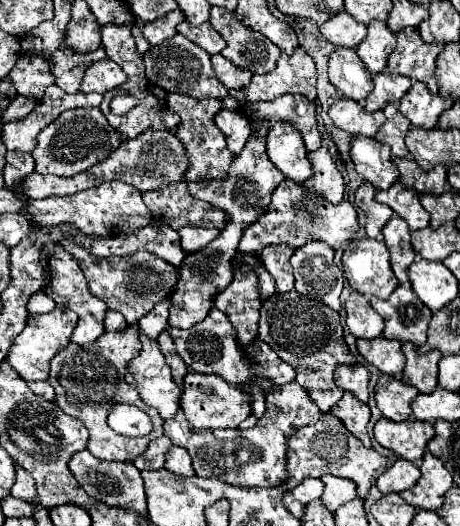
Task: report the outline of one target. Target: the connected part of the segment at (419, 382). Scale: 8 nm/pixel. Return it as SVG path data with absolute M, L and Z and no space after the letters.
M411 342L403 344L403 354L407 358L405 370L401 374L403 384L415 386L423 394L431 394L437 388L437 362L441 358L439 350L431 350L427 354L417 354Z

